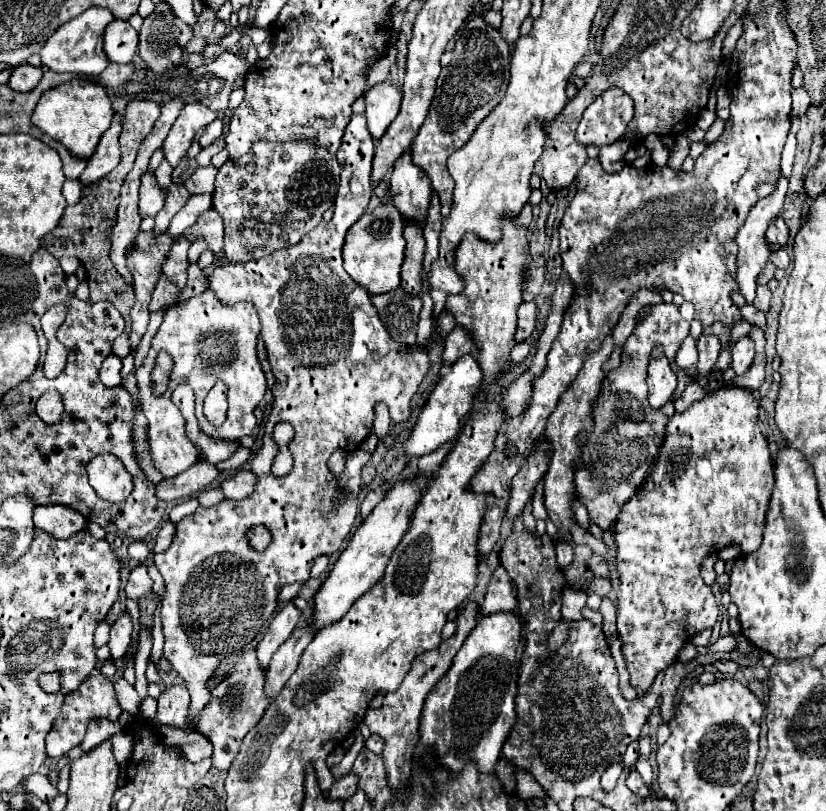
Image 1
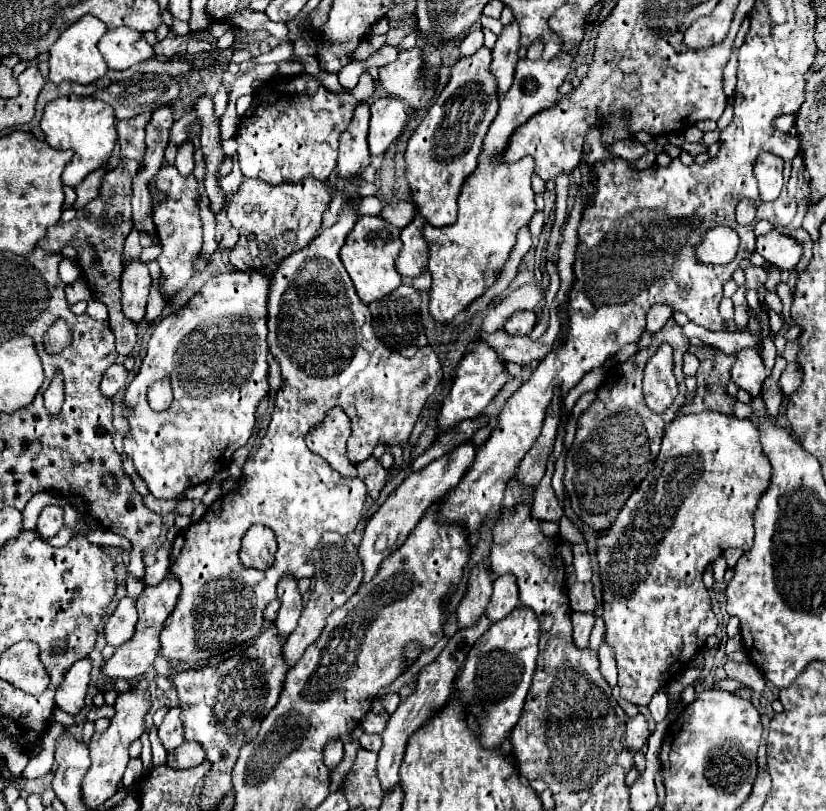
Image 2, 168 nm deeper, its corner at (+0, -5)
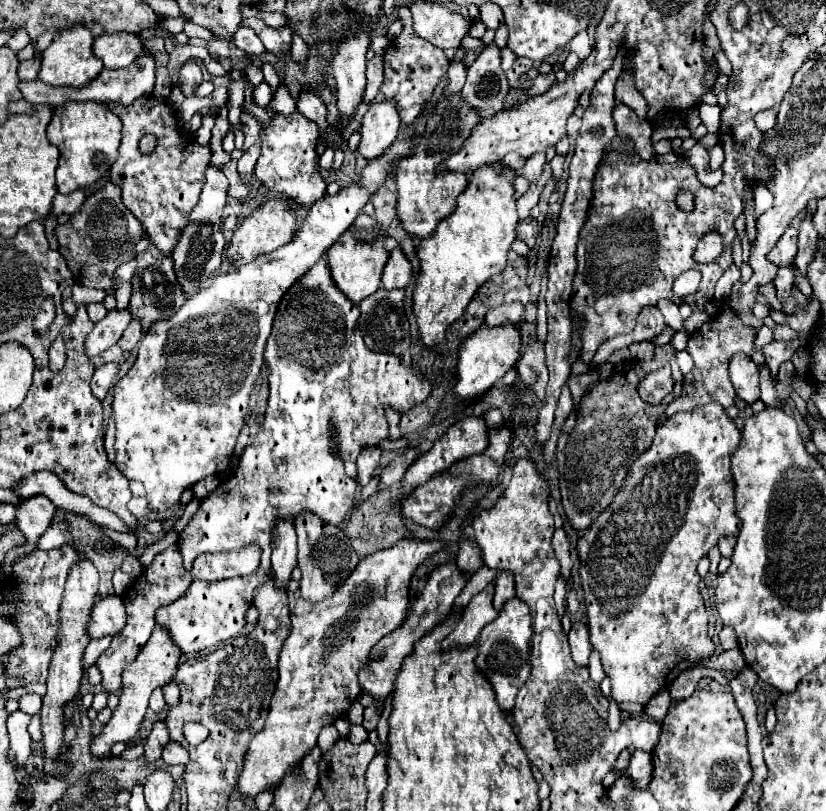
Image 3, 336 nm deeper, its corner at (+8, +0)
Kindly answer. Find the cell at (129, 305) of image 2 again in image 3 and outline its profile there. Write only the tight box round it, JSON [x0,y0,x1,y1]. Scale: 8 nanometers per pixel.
[86,308,132,358]

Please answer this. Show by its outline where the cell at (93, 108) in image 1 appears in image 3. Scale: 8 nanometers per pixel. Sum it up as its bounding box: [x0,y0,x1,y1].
[46,102,120,194]

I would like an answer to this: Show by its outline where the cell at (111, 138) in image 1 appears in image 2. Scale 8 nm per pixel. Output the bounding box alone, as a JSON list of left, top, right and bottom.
[74,169,104,209]

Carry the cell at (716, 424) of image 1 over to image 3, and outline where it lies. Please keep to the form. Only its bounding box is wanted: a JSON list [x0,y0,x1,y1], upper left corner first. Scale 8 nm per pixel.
[578,404,740,704]

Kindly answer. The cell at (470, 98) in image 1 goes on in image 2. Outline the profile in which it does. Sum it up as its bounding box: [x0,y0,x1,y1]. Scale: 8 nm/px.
[406,47,498,227]

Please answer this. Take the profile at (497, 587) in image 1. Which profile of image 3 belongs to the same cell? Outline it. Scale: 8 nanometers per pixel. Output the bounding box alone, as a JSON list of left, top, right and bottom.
[494,572,516,612]

